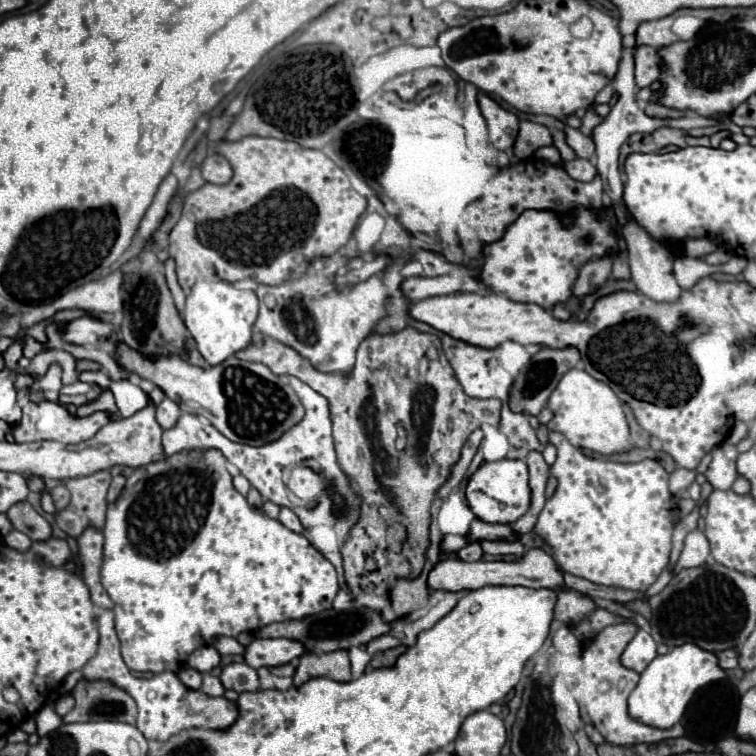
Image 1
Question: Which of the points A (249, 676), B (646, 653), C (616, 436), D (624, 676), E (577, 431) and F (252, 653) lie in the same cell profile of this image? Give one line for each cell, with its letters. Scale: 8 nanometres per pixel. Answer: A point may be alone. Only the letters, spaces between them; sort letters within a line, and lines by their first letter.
A
B
C E
D
F

